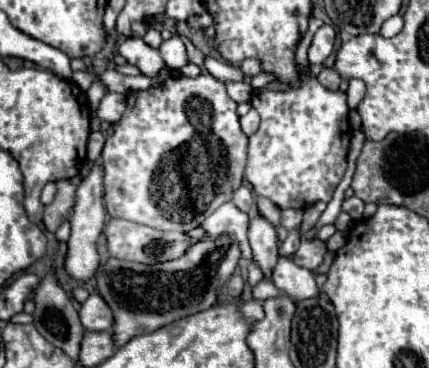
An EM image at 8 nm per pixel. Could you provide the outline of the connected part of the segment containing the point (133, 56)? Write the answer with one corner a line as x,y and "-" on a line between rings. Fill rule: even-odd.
141,37
125,39
119,45
119,53
127,59
127,63
137,65
143,71
143,75
149,75
149,77
155,77
155,73
159,73
165,67
159,51
149,47

